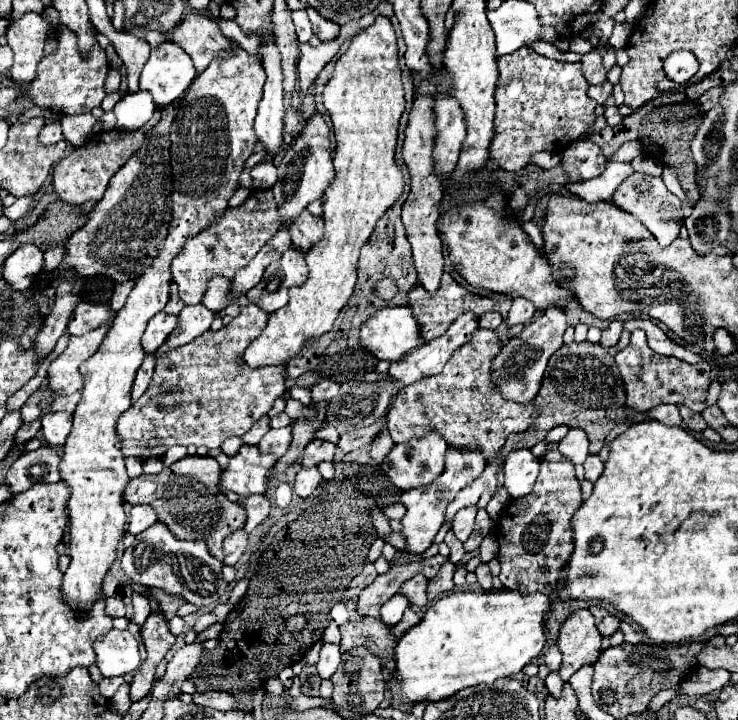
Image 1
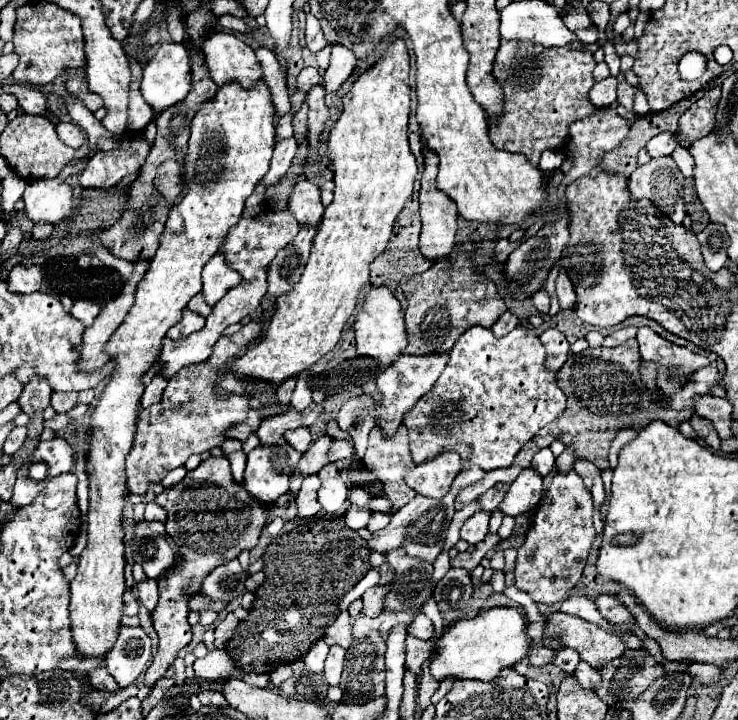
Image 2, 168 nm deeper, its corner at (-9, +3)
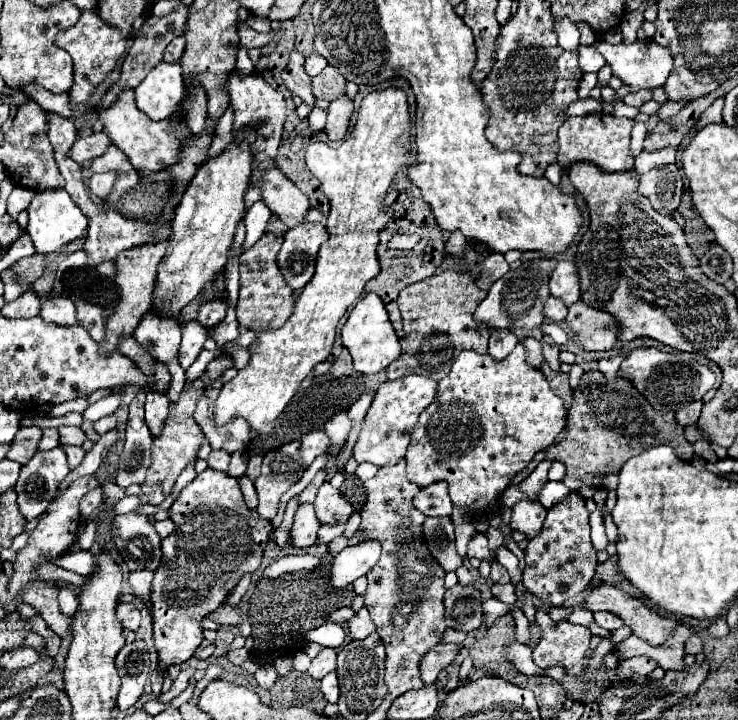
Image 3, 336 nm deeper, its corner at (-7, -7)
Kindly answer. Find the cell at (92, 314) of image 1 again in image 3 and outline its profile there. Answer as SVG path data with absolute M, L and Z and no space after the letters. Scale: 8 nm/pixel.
M49 298L41 302L41 312L43 320L49 320L51 324L61 324L61 326L75 326L77 316L75 316L75 306L69 298Z

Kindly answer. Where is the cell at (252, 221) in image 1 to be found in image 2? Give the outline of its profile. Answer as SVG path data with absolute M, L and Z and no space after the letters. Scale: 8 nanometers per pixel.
M263 210L261 214L257 214L253 218L243 216L227 232L227 238L223 240L223 246L219 248L217 254L221 254L227 262L227 266L237 270L241 274L241 278L251 280L255 270L269 266L271 260L275 258L275 254L279 252L279 248L287 246L287 242L291 242L291 238L295 238L297 232L299 232L299 224L289 210Z

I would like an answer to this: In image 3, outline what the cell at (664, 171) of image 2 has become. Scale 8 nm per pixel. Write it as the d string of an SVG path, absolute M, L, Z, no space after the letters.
M677 164L659 166L641 176L639 192L649 198L651 206L665 216L671 216L683 194L683 174Z

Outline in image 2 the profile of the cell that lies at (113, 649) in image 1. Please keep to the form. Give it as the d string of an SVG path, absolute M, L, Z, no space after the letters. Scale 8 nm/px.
M121 626L115 646L105 654L105 668L119 686L133 684L151 656L151 640L143 628Z

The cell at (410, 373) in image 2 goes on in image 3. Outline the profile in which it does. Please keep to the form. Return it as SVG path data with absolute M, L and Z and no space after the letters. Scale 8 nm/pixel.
M411 374L393 382L383 382L377 388L375 400L361 424L359 438L353 446L353 458L357 462L371 462L375 466L393 466L399 460L403 460L419 414L423 412L425 406L429 406L435 400L435 394L437 382L419 374Z

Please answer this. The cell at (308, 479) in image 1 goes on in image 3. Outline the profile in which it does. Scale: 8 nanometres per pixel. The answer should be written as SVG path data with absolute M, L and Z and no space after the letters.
M301 504L295 514L295 522L291 528L291 546L295 548L309 548L315 544L319 532L319 520L315 518L313 504Z

